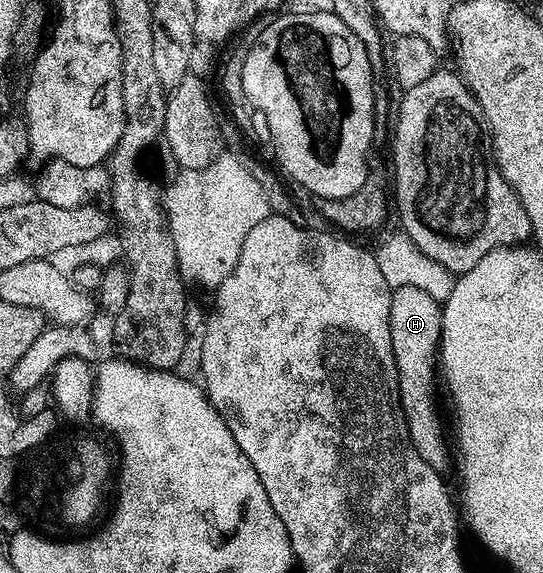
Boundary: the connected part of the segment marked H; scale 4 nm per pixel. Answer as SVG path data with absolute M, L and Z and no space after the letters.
M415 286L396 288L391 294L389 326L395 370L399 373L399 401L403 407L403 417L407 420L409 438L424 462L439 466L447 444L449 448L448 437L447 440L443 437L439 404L435 401L439 339L443 329L443 309L440 301L425 294L423 290L417 290Z

